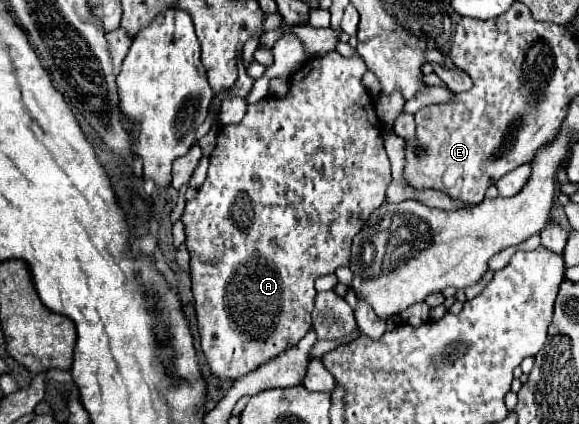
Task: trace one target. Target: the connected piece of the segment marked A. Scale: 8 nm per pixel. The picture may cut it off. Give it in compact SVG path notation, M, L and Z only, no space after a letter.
M330 51L324 57L312 57L300 71L294 73L294 81L290 83L290 91L284 99L260 99L258 103L248 107L246 117L236 125L224 125L218 133L216 147L210 155L210 167L206 181L186 203L182 213L182 221L186 227L186 243L192 255L190 259L190 275L192 275L192 293L194 293L194 309L198 317L200 329L200 345L210 365L212 375L220 379L236 381L246 373L266 365L268 361L276 359L280 353L296 347L298 341L312 329L310 313L314 307L314 281L322 275L334 273L340 265L348 265L350 261L350 243L352 237L362 229L366 217L376 211L386 199L386 187L390 183L390 161L384 149L382 139L382 125L374 111L374 101L368 95L362 79L368 67L360 55L344 57L338 51Z

